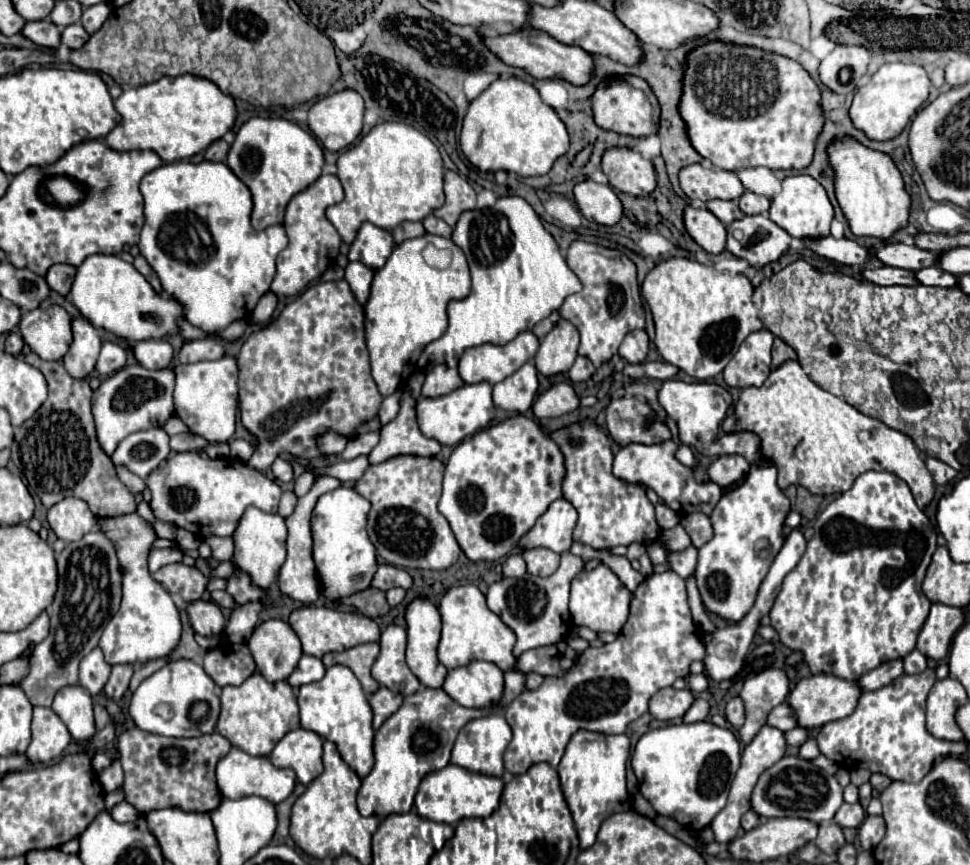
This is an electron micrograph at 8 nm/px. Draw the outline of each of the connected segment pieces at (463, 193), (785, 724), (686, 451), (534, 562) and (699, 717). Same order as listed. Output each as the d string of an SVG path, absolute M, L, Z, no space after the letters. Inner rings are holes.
M454 171L444 173L444 193L446 193L446 203L440 209L436 209L434 215L444 219L450 227L456 225L460 213L476 209L474 189Z
M782 703L778 707L774 707L774 711L770 711L768 715L768 725L778 727L782 731L790 731L798 725L798 721L794 721L794 711L788 703Z
M678 445L678 449L676 449L676 459L682 463L682 465L688 465L688 467L692 467L696 461L694 461L694 455L692 455L692 451L690 451L690 447L688 445Z
M544 547L526 549L522 553L522 557L526 561L528 573L538 575L538 577L552 575L558 569L558 563L560 563L560 555L554 553L554 551L550 551L550 549L544 549Z
M698 697L692 707L686 711L684 715L684 723L698 723L698 721L704 721L708 717L710 711L710 705L706 699Z

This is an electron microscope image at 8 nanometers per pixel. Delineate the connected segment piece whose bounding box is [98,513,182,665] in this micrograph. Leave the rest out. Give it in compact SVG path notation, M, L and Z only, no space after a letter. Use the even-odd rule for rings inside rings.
M138 513L114 517L114 519L100 519L98 525L114 543L118 559L124 569L122 605L118 613L108 621L100 637L100 649L104 651L106 661L110 665L120 665L120 663L134 665L134 663L148 663L152 659L168 657L180 641L182 625L180 625L180 613L170 593L158 581L152 579L146 567L152 541L156 539L154 529Z

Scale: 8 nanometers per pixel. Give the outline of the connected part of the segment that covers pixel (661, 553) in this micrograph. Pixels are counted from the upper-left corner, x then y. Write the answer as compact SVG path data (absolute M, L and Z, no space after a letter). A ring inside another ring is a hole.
M650 543L648 547L646 547L646 551L648 551L648 557L650 557L650 561L652 561L652 565L658 565L658 563L664 563L664 557L666 557L666 551L660 547L660 545L656 545L656 543Z

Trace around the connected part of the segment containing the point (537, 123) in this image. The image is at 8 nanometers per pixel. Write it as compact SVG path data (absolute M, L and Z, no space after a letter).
M510 77L494 81L470 103L460 131L464 157L480 171L512 171L520 177L546 175L554 161L568 153L570 139L566 125L556 111L540 99L540 93L526 81Z

